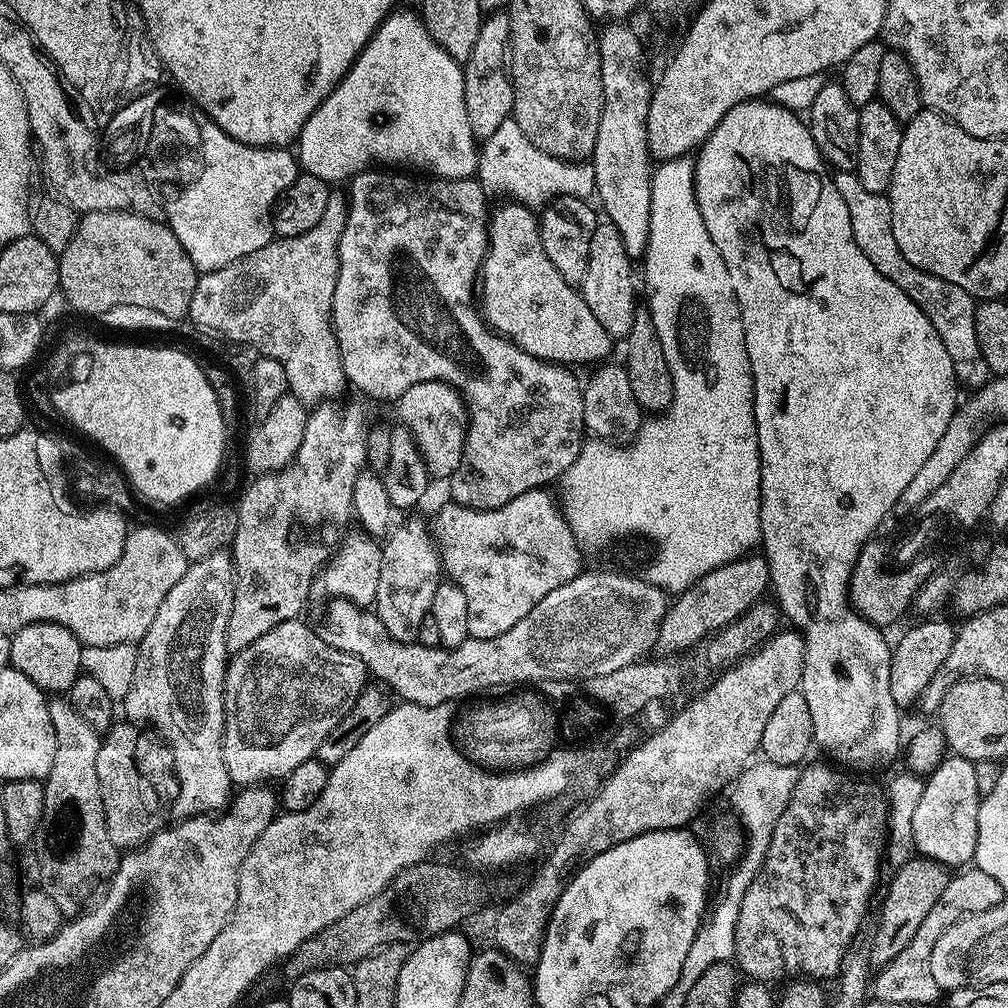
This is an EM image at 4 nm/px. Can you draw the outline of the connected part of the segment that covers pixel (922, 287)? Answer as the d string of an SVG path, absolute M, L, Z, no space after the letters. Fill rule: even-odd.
M836 172L834 179L838 194L842 194L842 202L846 202L850 210L854 242L858 242L862 254L874 262L874 270L890 278L890 282L894 282L894 286L906 293L924 311L926 318L934 322L934 330L938 330L938 338L942 338L942 346L946 346L946 354L950 354L950 362L954 362L957 385L964 387L965 384L968 390L975 390L987 384L990 373L986 358L982 358L982 346L976 333L977 301L962 290L962 286L954 286L954 282L918 270L918 266L910 266L910 262L902 258L902 250L898 250L898 242L894 242L892 211L887 195L866 190L862 182L858 182L855 172Z

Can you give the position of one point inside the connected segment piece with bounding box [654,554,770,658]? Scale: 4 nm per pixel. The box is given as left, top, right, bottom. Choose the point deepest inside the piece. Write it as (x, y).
(719, 598)

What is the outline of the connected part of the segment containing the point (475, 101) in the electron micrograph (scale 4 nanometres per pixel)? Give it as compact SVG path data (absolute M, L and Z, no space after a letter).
M501 10L499 12L493 12L491 14L485 15L480 21L480 29L478 30L478 38L474 41L474 50L470 50L470 58L463 61L462 67L464 69L464 85L466 86L466 115L470 118L470 130L472 135L476 137L477 141L483 142L490 138L490 134L494 134L494 130L498 130L498 126L502 126L502 122L506 122L512 114L512 77L510 75L509 69L506 67L508 64L508 43L510 42L510 18L508 17L507 11Z

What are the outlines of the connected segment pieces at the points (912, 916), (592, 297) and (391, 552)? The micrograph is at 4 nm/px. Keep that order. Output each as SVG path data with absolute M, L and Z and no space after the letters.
M916 854L895 869L892 881L888 884L888 893L880 904L880 917L876 920L876 930L872 934L872 945L866 948L868 963L873 969L885 968L906 946L910 944L917 932L918 926L926 919L926 914L942 898L942 890L946 890L950 879L949 869L943 864L934 862L930 858Z
M607 222L597 223L594 230L594 238L590 238L590 262L586 262L586 278L582 285L582 295L586 306L590 306L590 311L594 313L594 318L598 318L598 323L606 334L610 334L613 341L623 341L630 334L630 328L634 326L634 318L638 311L636 305L636 284L632 281L633 257L626 254L626 246L622 246L622 234L613 224Z
M404 520L399 524L400 521L387 533L380 549L374 611L394 639L410 644L416 639L422 618L432 611L434 590L442 583L442 569L440 551L436 549L429 525L420 520Z

